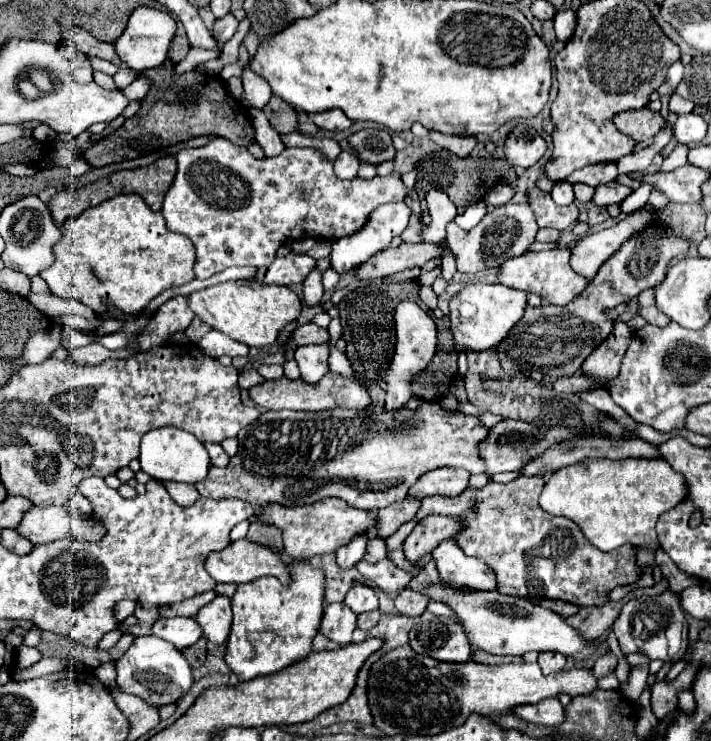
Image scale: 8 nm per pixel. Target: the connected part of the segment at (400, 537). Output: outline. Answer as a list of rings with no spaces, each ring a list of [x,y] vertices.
[[[416,518],[403,524],[396,533],[390,536],[387,540],[387,557],[401,569],[407,570],[414,575],[415,568],[404,557],[402,545],[404,539],[411,533],[412,529],[416,526],[418,520]]]

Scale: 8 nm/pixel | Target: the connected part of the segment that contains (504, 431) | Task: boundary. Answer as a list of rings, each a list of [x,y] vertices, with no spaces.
[[[504,419],[500,423],[496,423],[494,427],[490,427],[490,433],[486,437],[486,441],[482,441],[482,445],[478,445],[478,453],[480,459],[484,461],[484,465],[488,467],[488,475],[500,473],[500,471],[516,471],[522,465],[526,465],[532,457],[542,455],[550,445],[560,443],[564,439],[568,439],[572,435],[572,431],[562,429],[562,427],[552,427],[552,429],[544,429],[544,427],[532,427],[530,423],[524,421],[514,421],[514,419]]]

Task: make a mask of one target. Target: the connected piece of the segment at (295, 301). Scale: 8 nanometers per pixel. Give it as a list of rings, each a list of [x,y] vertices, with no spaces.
[[[226,281],[188,295],[194,315],[212,329],[250,347],[266,347],[276,343],[280,331],[298,319],[302,303],[290,287],[260,285],[256,281]]]

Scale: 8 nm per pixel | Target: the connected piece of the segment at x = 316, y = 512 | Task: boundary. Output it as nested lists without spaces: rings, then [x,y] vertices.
[[[324,499],[312,505],[268,505],[258,511],[258,521],[276,525],[282,531],[284,551],[290,559],[310,559],[314,555],[332,553],[342,545],[348,545],[354,535],[362,531],[372,531],[376,527],[376,519],[368,515],[368,511],[354,509],[344,505],[340,499]]]

